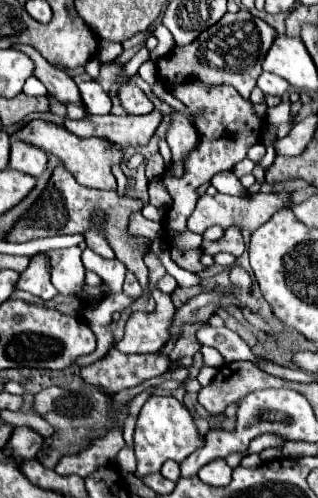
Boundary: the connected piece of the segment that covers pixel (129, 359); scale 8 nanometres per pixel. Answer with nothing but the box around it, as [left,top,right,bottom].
[82,348,170,394]

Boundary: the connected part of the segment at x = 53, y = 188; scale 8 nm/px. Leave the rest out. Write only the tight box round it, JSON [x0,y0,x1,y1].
[8,166,150,288]

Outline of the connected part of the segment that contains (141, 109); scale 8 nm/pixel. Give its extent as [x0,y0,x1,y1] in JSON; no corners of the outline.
[118,84,154,114]

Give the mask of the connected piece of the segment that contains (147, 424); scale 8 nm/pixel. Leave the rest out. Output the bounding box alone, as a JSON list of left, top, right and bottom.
[134,396,204,478]

